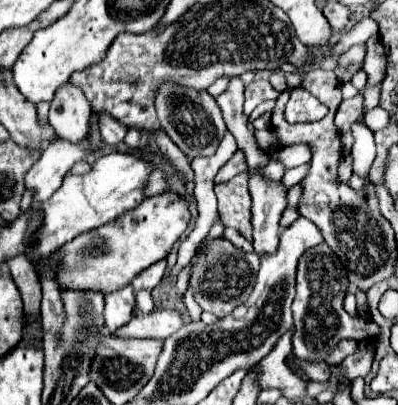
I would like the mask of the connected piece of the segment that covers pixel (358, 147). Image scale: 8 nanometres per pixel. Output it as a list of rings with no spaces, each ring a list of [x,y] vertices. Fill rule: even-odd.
[[[355,122],[351,127],[353,135],[355,135],[355,143],[353,143],[353,171],[365,181],[365,195],[369,195],[369,181],[368,171],[374,161],[376,155],[376,145],[374,141],[373,132],[365,127],[363,123]]]

